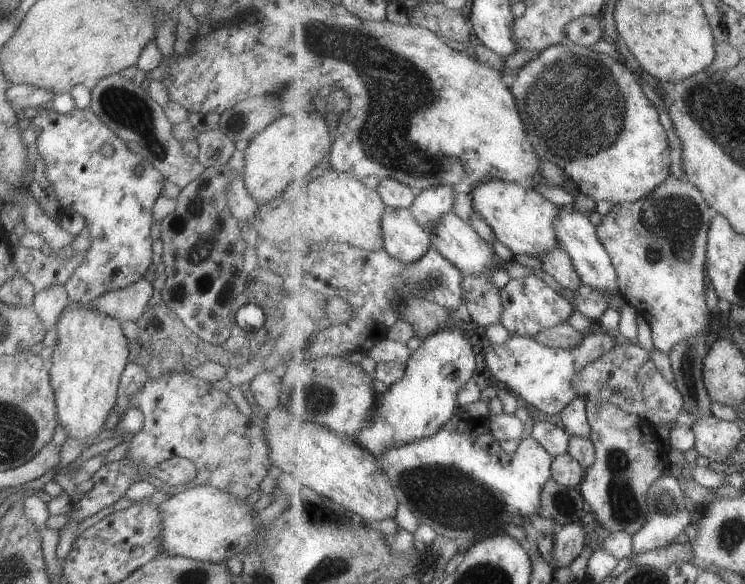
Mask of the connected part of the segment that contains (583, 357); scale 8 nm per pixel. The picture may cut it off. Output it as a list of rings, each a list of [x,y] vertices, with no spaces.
[[[600,328],[588,332],[582,346],[571,351],[544,346],[535,338],[511,336],[504,343],[490,343],[485,349],[485,361],[489,371],[497,381],[504,384],[505,389],[518,394],[545,414],[557,414],[579,397],[572,383],[573,375],[615,346],[613,338],[606,336],[605,330]]]

